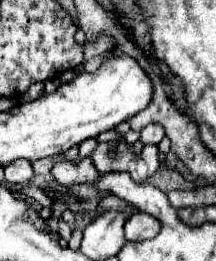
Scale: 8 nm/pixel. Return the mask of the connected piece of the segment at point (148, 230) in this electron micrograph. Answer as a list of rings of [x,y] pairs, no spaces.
[[[137,212],[125,224],[125,238],[127,240],[149,240],[159,234],[159,222],[151,214]]]

